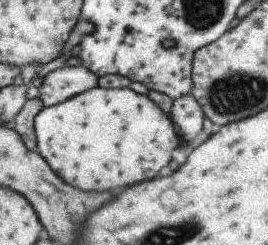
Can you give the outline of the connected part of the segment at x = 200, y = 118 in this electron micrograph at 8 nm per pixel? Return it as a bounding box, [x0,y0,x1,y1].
[172,94,206,140]

